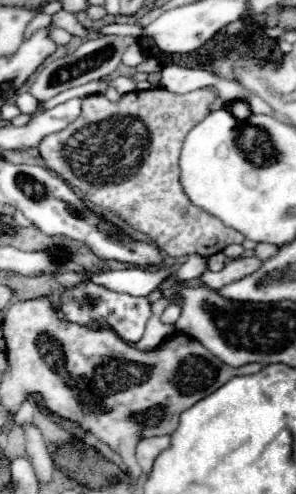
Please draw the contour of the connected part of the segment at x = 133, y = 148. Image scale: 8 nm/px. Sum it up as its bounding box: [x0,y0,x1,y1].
[41,88,245,258]

